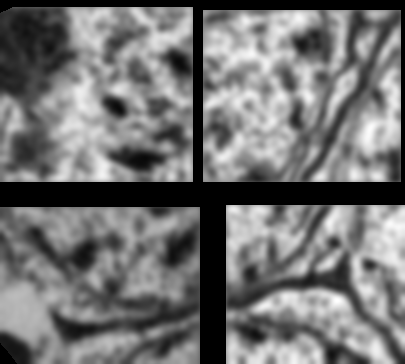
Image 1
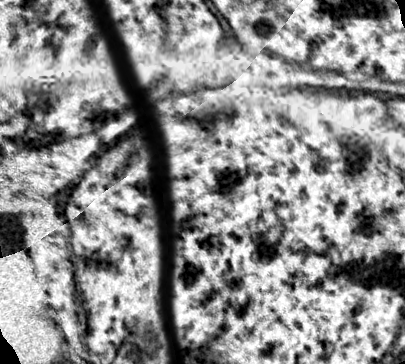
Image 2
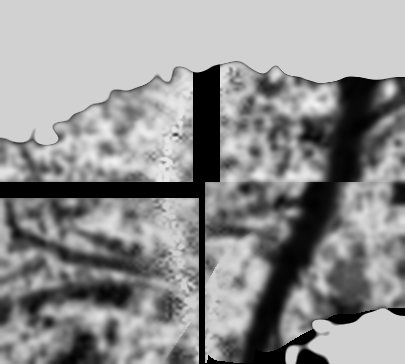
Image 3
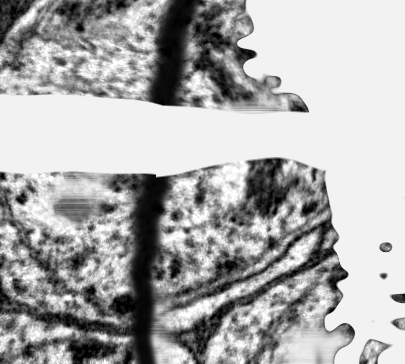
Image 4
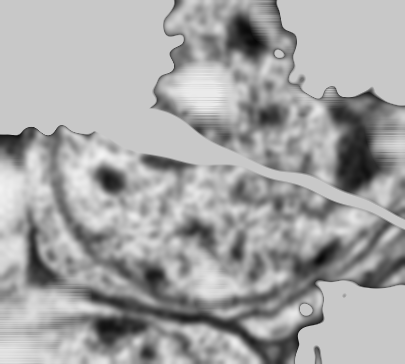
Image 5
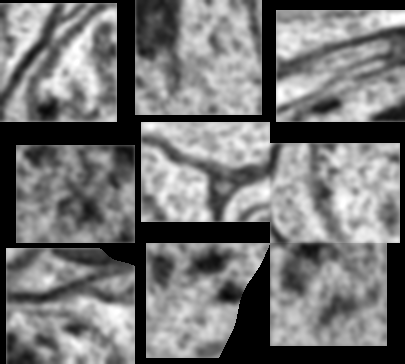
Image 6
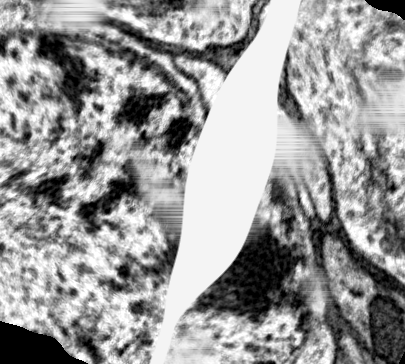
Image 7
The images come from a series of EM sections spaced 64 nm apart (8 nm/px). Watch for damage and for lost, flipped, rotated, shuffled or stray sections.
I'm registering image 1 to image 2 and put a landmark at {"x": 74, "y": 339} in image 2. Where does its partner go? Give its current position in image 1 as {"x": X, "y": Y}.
{"x": 7, "y": 229}

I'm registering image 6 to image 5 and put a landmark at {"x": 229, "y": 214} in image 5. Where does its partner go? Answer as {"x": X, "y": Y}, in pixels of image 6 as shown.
{"x": 39, "y": 221}

